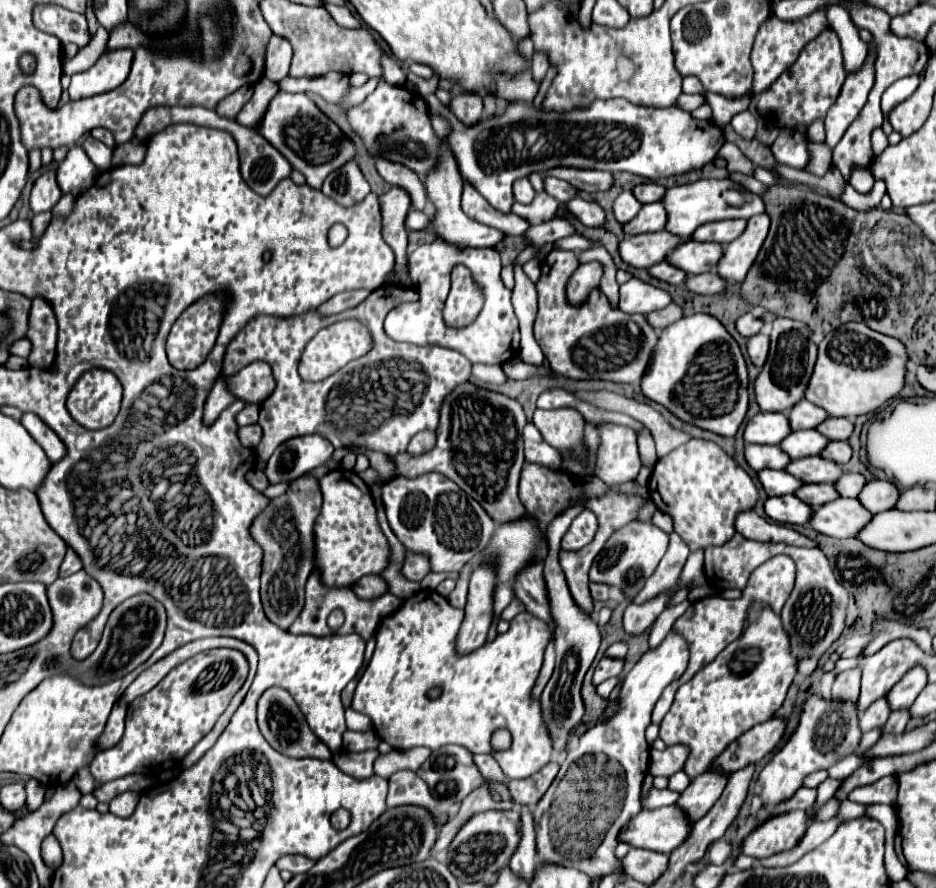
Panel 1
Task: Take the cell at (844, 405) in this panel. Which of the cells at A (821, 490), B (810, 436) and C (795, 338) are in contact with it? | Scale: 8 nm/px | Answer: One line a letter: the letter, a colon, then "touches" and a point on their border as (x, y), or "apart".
A: apart
B: apart
C: touches (812, 372)

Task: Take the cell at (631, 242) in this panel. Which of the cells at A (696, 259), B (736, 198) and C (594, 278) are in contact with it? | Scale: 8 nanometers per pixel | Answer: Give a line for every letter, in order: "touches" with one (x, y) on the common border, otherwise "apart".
A: touches (676, 248)
B: touches (676, 233)
C: apart

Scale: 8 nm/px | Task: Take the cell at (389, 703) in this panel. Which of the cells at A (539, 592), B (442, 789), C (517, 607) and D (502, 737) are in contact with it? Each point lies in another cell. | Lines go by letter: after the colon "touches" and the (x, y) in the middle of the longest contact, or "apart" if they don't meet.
A: touches (539, 619)
B: touches (457, 744)
C: touches (517, 615)
D: touches (510, 742)

